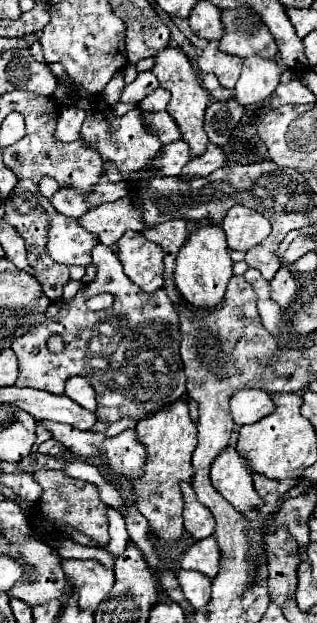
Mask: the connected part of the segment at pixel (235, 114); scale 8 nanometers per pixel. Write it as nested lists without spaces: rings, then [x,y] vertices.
[[[237,100],[213,102],[205,110],[205,132],[209,136],[209,142],[215,146],[223,146],[229,140],[233,128],[239,124],[243,110],[245,108]]]

